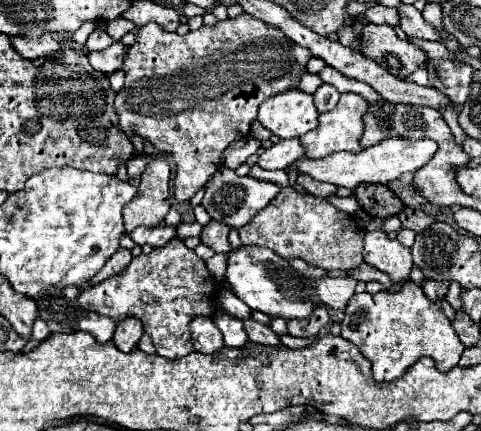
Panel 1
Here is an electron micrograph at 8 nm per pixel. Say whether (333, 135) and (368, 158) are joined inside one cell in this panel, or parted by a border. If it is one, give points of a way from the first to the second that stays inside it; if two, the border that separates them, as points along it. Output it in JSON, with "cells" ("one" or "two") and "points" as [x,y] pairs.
{"cells":"two","points":[[306,157],[311,159],[325,158],[326,156],[341,151],[354,152],[356,154],[356,152],[360,152],[360,150],[364,150],[364,148]]}

